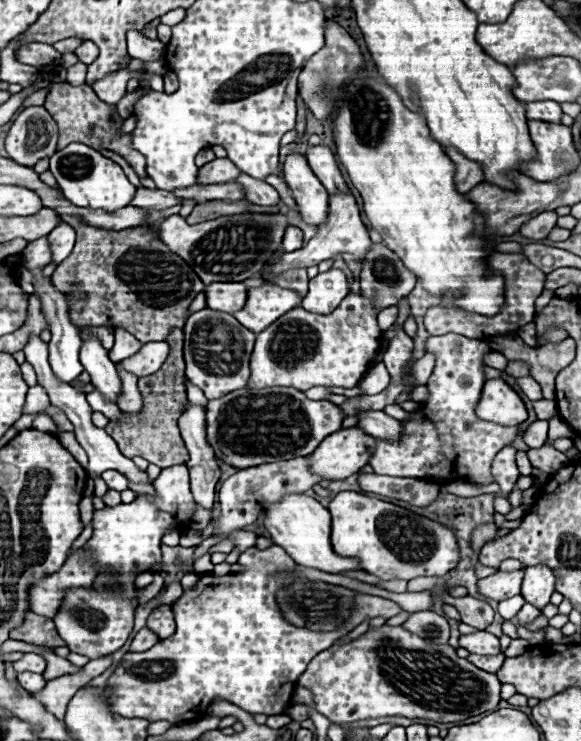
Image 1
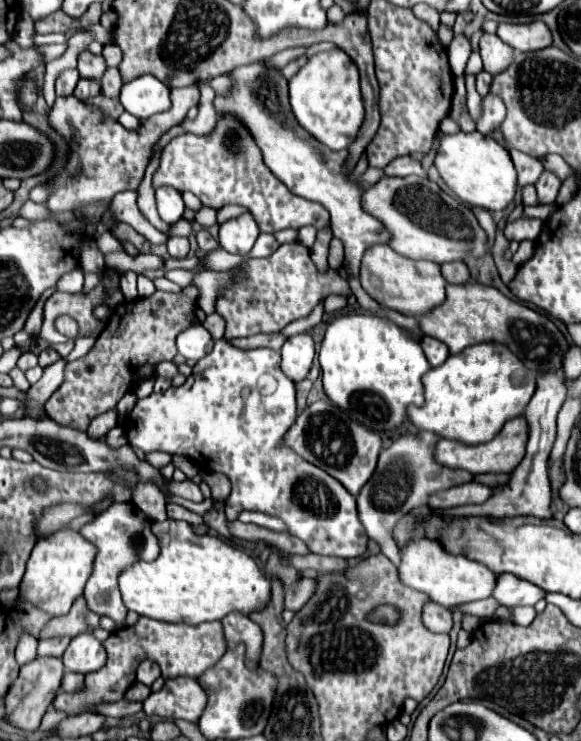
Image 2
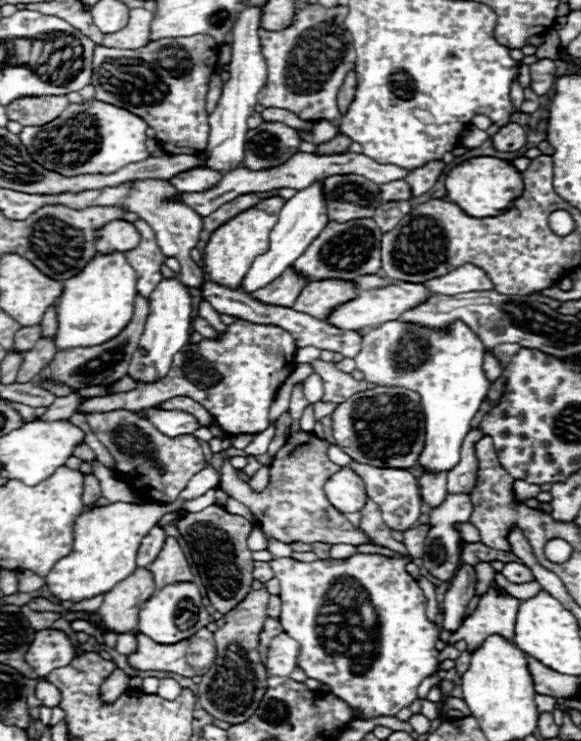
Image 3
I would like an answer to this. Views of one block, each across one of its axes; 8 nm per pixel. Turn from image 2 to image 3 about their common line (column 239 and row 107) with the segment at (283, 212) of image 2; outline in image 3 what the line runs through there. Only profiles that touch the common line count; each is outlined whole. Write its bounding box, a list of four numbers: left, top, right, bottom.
[92,36,218,154]

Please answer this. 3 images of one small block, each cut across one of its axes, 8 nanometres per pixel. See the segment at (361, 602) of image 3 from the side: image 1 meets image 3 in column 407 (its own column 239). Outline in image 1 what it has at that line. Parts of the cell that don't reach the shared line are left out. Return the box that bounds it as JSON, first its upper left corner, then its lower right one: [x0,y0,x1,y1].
[106,546,402,724]

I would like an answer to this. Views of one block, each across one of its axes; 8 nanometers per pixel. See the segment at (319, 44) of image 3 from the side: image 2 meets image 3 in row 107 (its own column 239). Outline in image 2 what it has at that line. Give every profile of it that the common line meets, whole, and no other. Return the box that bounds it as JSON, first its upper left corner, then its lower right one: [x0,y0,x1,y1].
[216,244,350,338]

